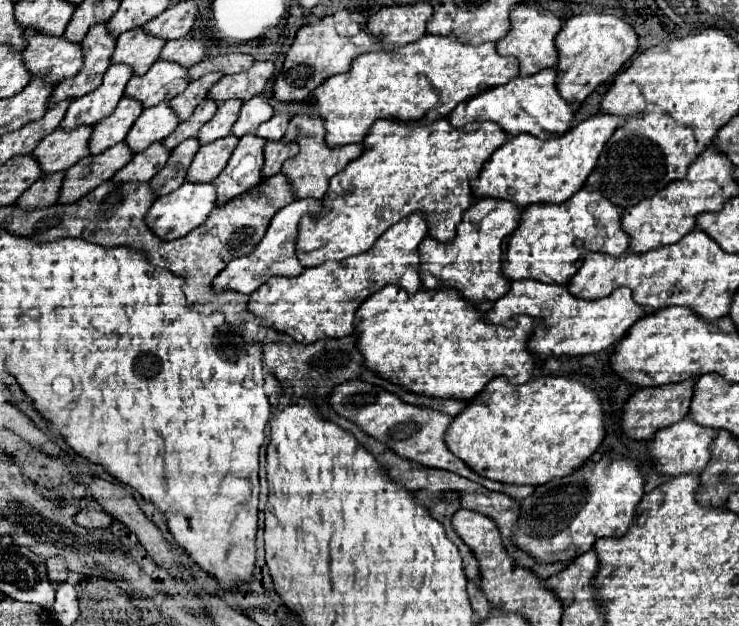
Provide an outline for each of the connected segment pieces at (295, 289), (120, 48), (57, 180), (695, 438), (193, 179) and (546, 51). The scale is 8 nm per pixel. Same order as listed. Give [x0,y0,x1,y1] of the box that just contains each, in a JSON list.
[[248,215,428,345],[110,27,164,75],[16,171,64,209],[648,417,716,477],[186,135,238,183],[496,3,562,77]]

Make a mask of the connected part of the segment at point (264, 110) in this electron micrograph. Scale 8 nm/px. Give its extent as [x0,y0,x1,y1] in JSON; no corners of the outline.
[232,95,272,137]

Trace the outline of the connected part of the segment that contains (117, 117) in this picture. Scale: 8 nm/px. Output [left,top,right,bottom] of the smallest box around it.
[88,97,142,155]

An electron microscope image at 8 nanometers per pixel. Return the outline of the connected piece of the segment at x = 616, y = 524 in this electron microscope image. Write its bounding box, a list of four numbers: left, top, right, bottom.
[512,459,644,563]

